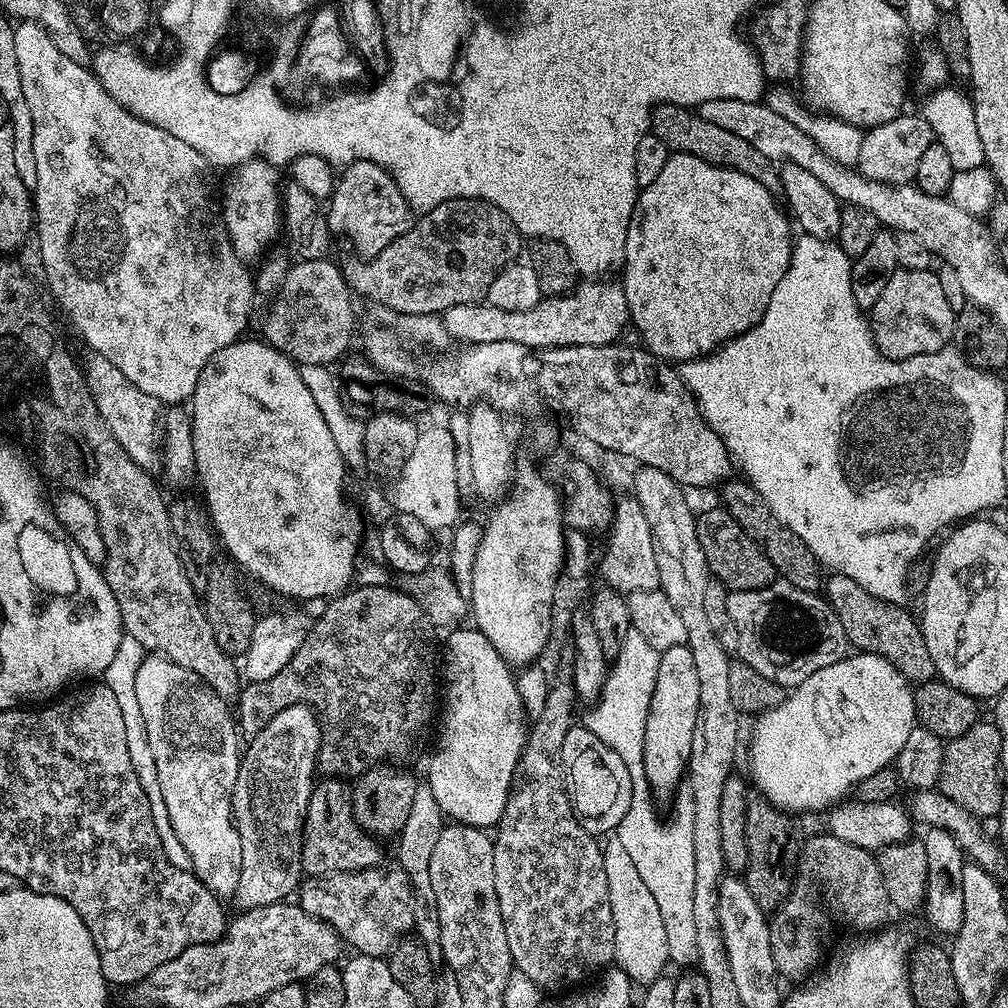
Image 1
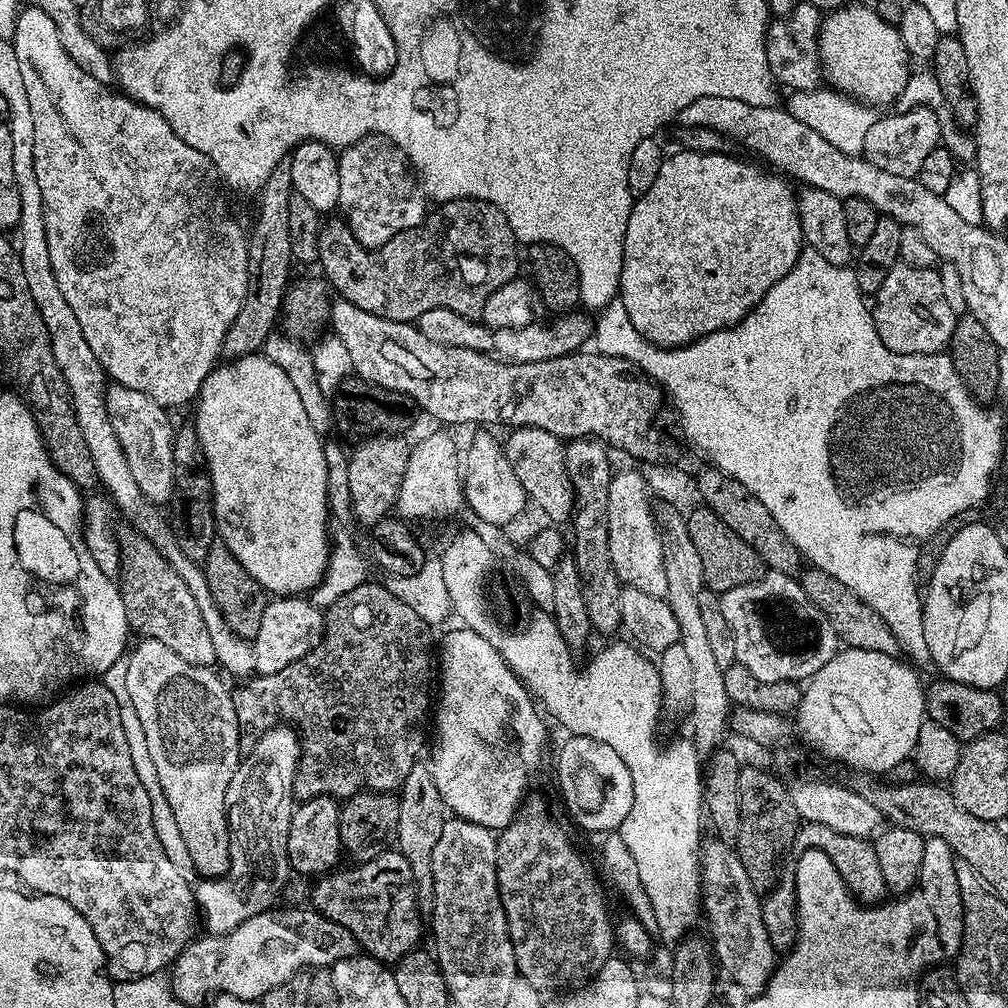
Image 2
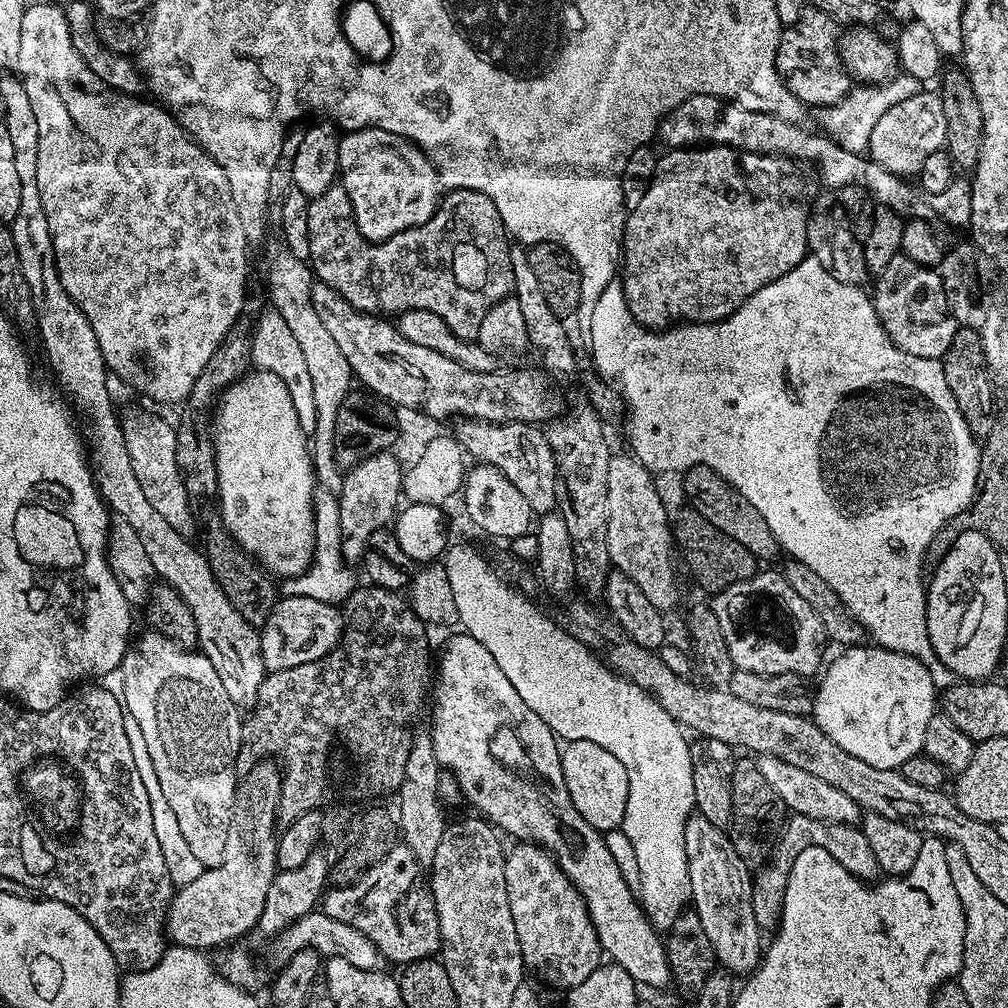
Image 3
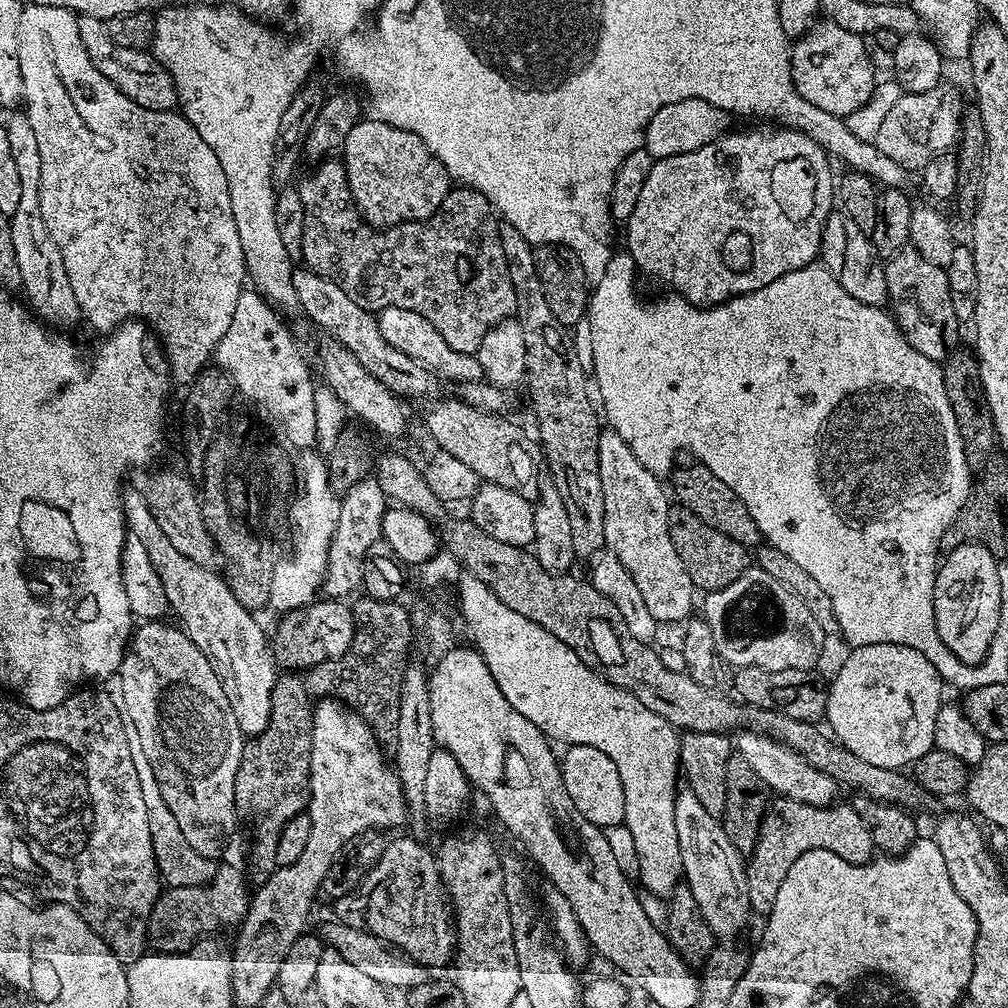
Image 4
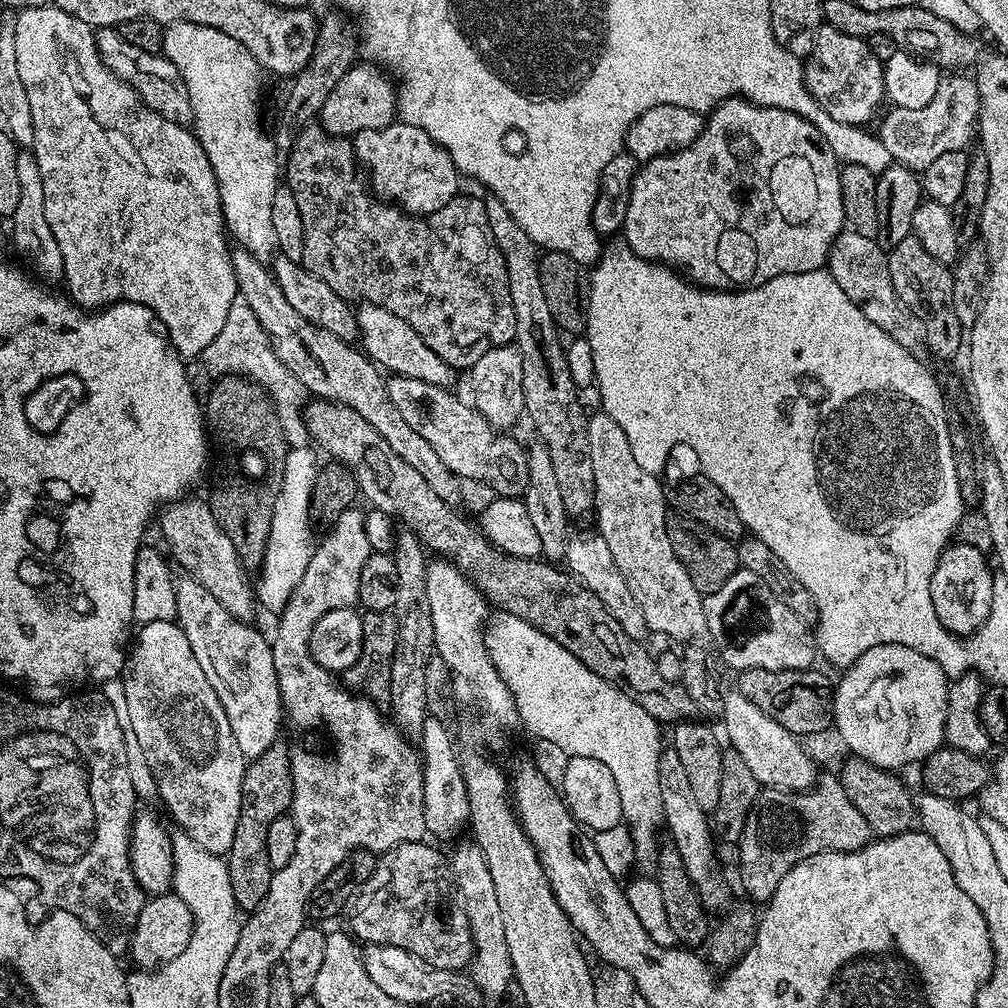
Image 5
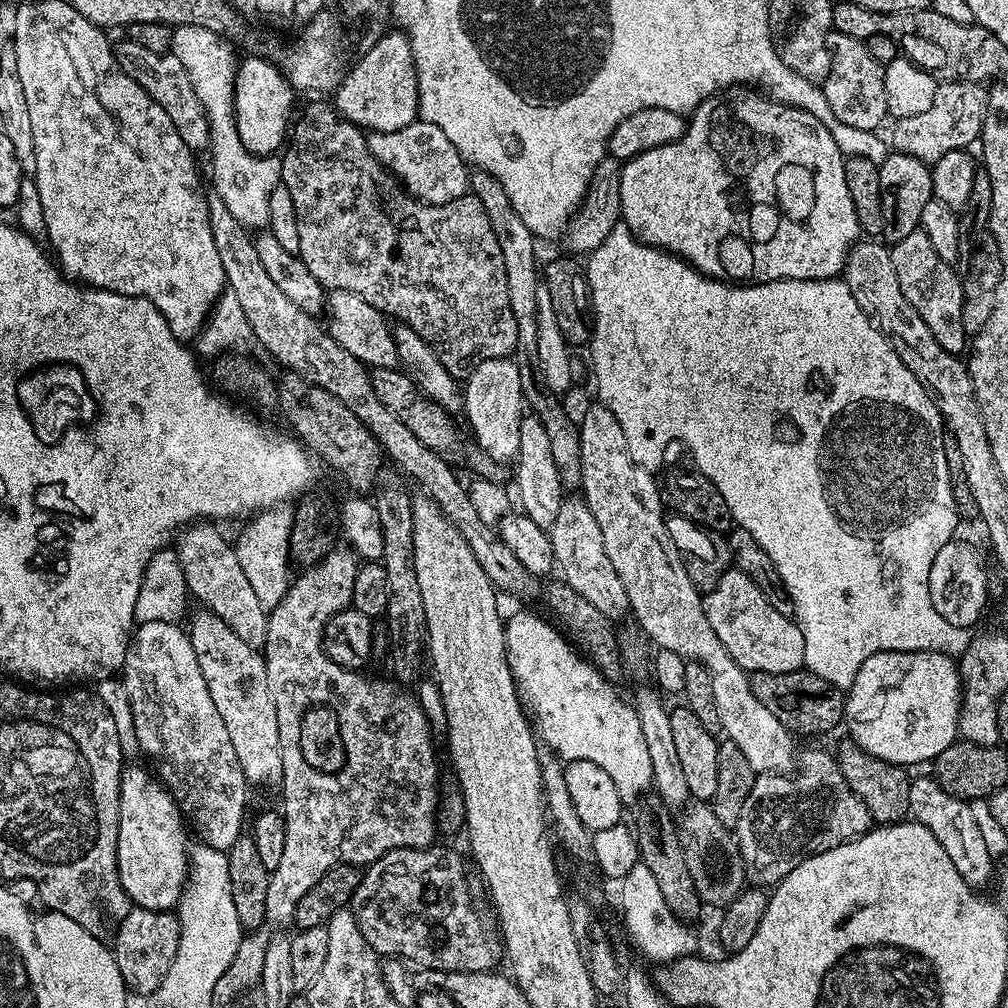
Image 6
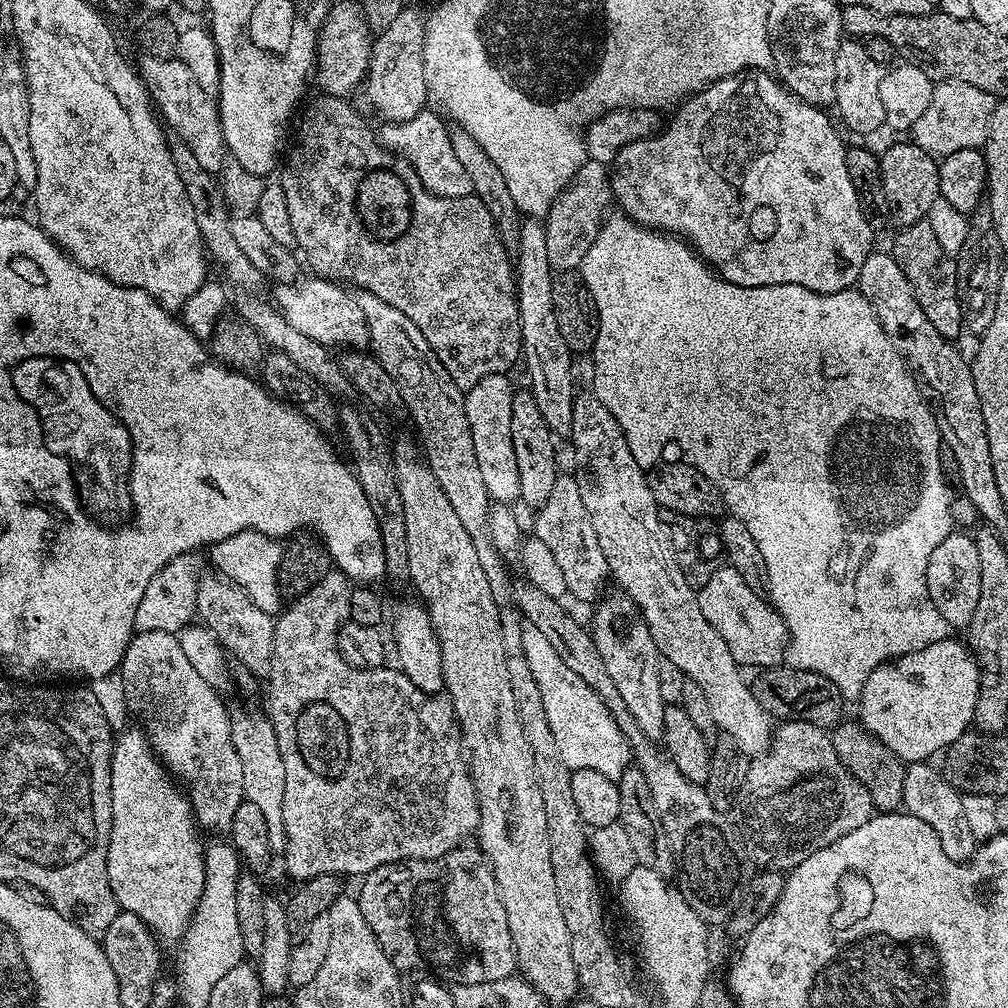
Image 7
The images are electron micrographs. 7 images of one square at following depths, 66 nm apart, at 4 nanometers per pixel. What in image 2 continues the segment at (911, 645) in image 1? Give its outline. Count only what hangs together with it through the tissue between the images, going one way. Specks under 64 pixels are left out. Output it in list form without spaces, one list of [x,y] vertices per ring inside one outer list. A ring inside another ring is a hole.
[[[808,566],[799,573],[798,579],[802,590],[806,590],[806,598],[810,598],[810,602],[814,602],[814,606],[818,606],[822,614],[826,614],[830,626],[834,626],[834,630],[840,636],[841,645],[862,650],[874,650],[891,656],[897,655],[898,642],[890,626],[886,626],[886,622],[882,622],[882,618],[878,618],[878,614],[874,614],[874,610],[870,610],[870,606],[866,606],[858,598],[858,594],[842,586],[838,578],[826,574],[826,570]]]

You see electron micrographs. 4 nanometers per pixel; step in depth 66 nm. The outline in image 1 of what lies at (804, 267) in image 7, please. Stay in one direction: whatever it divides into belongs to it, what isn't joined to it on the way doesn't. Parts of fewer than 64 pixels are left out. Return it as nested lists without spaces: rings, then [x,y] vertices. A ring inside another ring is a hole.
[[[672,152],[666,166],[662,166],[662,174],[658,174],[658,178],[654,178],[654,182],[650,182],[650,186],[639,189],[624,247],[622,283],[627,294],[630,324],[633,329],[636,327],[640,331],[640,336],[644,339],[641,340],[643,347],[647,348],[653,356],[658,356],[665,362],[696,360],[700,356],[707,356],[708,353],[717,351],[729,340],[734,339],[735,336],[741,336],[743,332],[757,324],[762,318],[762,314],[766,314],[766,306],[770,306],[774,286],[778,286],[778,282],[782,282],[792,261],[793,225],[790,220],[790,225],[788,225],[787,219],[789,220],[789,217],[786,215],[781,201],[770,190],[766,190],[766,186],[762,186],[762,182],[750,178],[750,174],[742,174],[733,168],[723,168],[717,164],[711,164],[694,154]]]

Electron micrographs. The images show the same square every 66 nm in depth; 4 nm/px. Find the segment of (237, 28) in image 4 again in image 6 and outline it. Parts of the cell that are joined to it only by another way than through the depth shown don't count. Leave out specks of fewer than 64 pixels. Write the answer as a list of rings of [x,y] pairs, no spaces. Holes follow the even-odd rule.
[[[182,24],[172,28],[173,56],[186,66],[186,74],[190,74],[190,86],[194,86],[194,94],[198,94],[198,102],[202,102],[202,110],[210,126],[210,142],[208,148],[212,152],[212,184],[214,194],[226,202],[226,210],[239,220],[260,220],[260,208],[269,208],[268,180],[269,161],[263,156],[256,156],[246,151],[236,133],[236,70],[238,56],[232,53],[233,45],[225,37],[215,36],[210,30]]]

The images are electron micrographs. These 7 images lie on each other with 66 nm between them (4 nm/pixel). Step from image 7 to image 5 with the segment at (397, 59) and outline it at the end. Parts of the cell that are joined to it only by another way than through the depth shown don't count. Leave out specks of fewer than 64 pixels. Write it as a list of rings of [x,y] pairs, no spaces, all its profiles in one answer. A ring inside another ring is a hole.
[[[357,62],[352,65],[350,70],[346,70],[346,74],[342,74],[342,78],[338,78],[338,86],[334,86],[334,90],[330,90],[330,98],[326,98],[326,102],[322,102],[318,123],[332,136],[347,136],[349,138],[367,128],[385,128],[386,125],[397,119],[397,95],[397,85],[394,83],[393,77],[383,67],[372,62]]]

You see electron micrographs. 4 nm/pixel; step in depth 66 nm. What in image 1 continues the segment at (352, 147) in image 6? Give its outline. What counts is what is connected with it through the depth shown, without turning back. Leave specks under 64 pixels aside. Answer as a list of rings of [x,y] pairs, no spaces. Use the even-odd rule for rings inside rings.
[[[474,198],[443,200],[434,210],[423,213],[410,231],[390,242],[390,246],[376,256],[361,258],[355,254],[349,255],[349,260],[342,264],[342,271],[349,288],[357,297],[365,296],[409,318],[442,314],[450,306],[481,303],[487,297],[490,282],[494,282],[496,275],[519,257],[516,255],[520,252],[520,243],[520,231],[493,201]]]

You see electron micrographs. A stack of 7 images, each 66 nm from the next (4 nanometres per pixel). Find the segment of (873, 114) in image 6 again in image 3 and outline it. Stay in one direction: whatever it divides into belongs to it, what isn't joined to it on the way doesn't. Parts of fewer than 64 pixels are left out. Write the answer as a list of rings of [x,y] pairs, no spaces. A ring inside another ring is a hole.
[[[811,6],[802,10],[798,22],[787,25],[781,31],[776,51],[776,69],[786,86],[786,90],[790,90],[790,94],[794,94],[794,98],[798,98],[805,106],[811,106],[813,109],[825,108],[831,104],[842,102],[842,98],[846,98],[848,93],[852,91],[854,81],[840,60],[839,42],[841,35],[841,25],[836,24],[834,18],[822,14],[822,10]]]

